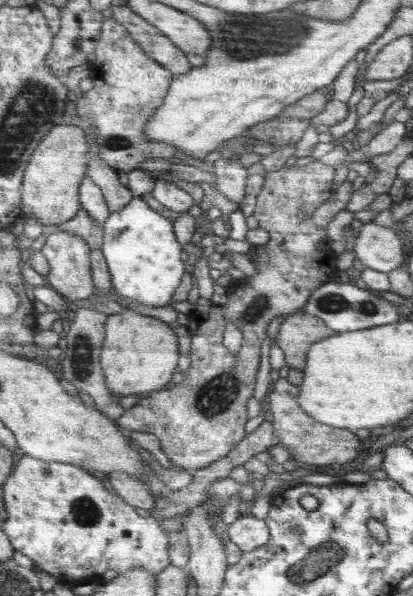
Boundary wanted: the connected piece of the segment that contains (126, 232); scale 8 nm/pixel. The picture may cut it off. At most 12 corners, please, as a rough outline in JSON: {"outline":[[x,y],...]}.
{"outline":[[134,197],[102,226],[113,289],[174,301],[184,275],[173,220]]}

